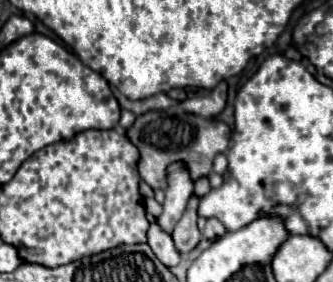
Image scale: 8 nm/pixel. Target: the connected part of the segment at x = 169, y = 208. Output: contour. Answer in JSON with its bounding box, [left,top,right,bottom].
[157,163,193,235]

